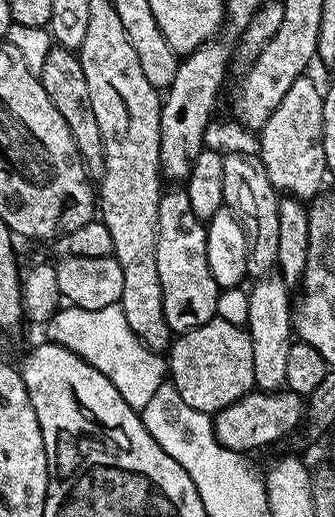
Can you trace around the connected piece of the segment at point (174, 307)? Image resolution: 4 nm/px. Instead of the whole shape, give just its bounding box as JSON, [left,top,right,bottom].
[156,190,219,334]

